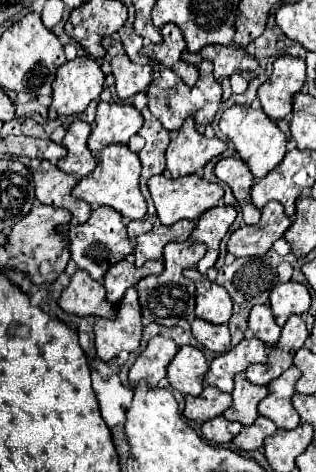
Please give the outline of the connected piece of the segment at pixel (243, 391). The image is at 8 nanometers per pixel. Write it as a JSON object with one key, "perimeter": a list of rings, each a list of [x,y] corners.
{"perimeter":[[[238,373],[234,377],[234,403],[224,411],[224,417],[228,421],[238,421],[242,425],[252,425],[258,417],[258,403],[268,395],[268,389],[262,385],[252,385],[244,373]]]}

